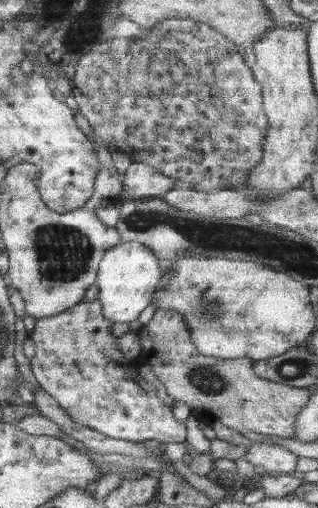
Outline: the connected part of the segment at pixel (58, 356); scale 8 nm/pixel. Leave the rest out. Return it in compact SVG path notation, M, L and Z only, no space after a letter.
M100 298L86 300L54 317L40 318L37 328L31 333L37 345L36 357L32 359L33 373L41 387L51 393L78 422L101 431L114 439L128 441L160 441L182 443L186 439L186 425L178 423L172 407L158 395L158 389L141 377L135 362L126 359L117 338L112 335L114 322L105 314L105 305Z

